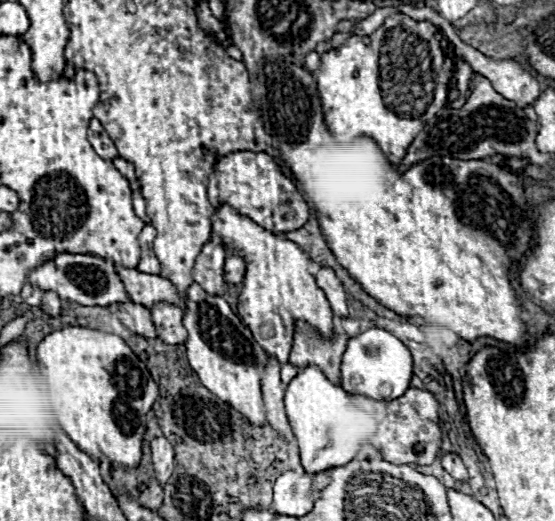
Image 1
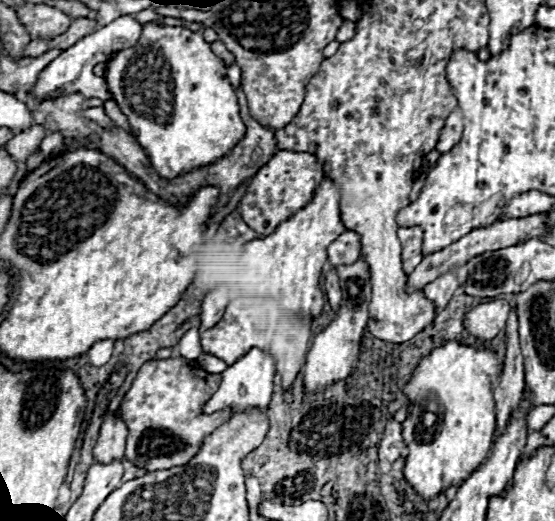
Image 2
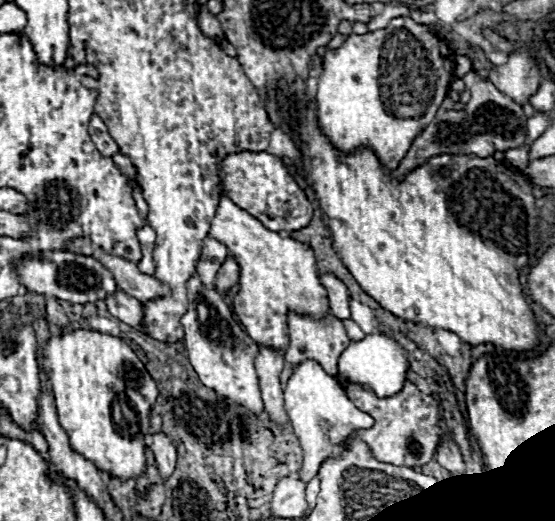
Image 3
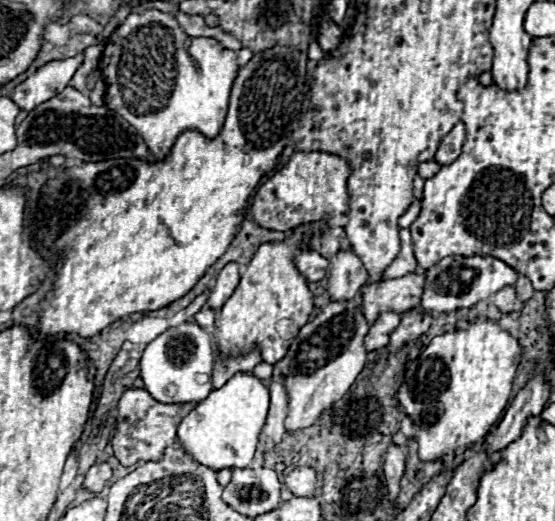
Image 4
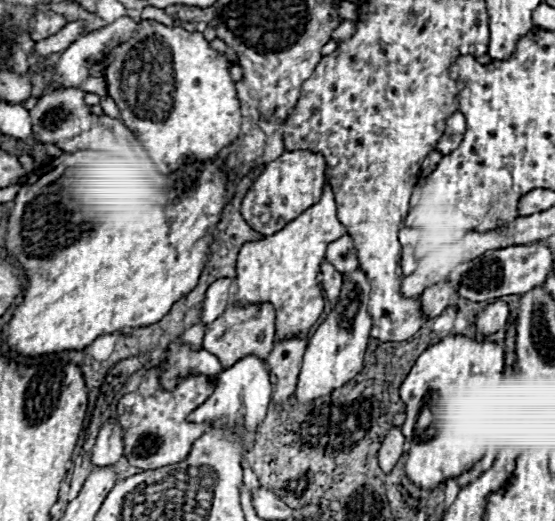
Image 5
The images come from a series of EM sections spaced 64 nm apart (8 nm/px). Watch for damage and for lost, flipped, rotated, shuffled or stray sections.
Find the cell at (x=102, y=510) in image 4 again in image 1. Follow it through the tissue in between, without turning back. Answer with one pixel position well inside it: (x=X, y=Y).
(x=475, y=518)

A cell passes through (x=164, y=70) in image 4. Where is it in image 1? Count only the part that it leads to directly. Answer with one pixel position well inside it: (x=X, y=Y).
(x=385, y=91)

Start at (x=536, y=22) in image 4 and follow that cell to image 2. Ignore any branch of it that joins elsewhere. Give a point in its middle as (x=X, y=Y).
(x=549, y=18)

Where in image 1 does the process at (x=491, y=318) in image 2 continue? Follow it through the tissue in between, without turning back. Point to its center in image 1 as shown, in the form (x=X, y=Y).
(x=50, y=304)

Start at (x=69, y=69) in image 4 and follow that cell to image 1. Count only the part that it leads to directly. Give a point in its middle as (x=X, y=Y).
(x=507, y=78)

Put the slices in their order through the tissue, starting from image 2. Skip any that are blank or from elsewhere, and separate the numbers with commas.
2, 5, 3, 1, 4

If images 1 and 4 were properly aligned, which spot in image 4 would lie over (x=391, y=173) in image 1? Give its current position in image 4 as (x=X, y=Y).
(x=163, y=173)

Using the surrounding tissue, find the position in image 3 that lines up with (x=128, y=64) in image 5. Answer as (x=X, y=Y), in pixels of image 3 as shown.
(x=426, y=64)

